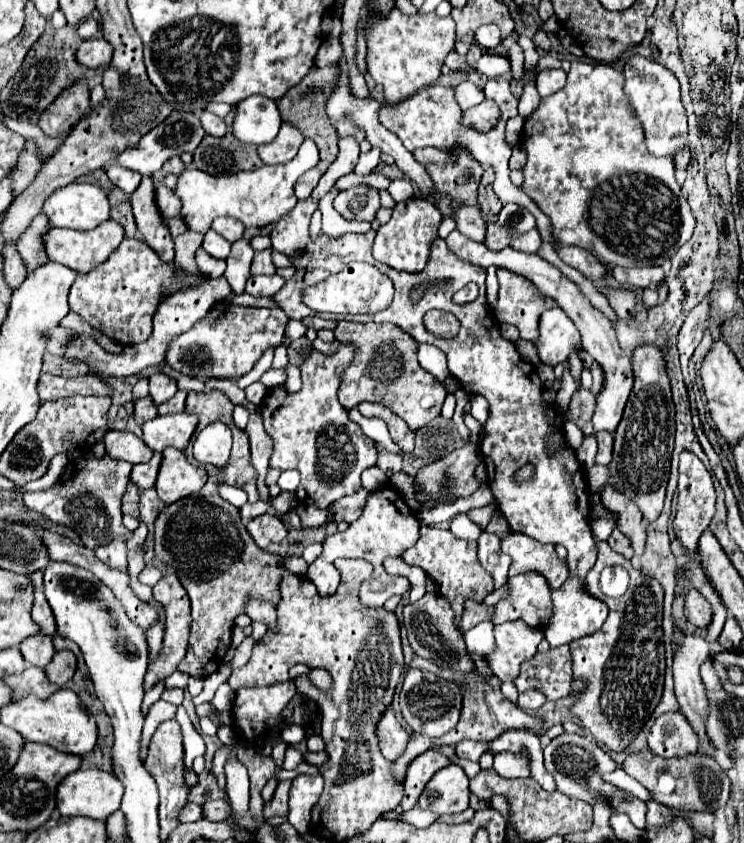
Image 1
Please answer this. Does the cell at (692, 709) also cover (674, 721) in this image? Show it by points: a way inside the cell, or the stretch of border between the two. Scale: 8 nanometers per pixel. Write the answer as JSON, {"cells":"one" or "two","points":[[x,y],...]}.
{"cells":"two","points":[[679,711],[686,717],[686,720],[688,720],[690,726],[694,729],[695,735],[698,735],[699,740]]}

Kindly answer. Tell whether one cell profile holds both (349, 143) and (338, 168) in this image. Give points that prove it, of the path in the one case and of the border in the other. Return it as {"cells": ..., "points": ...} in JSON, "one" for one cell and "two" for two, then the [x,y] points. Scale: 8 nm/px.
{"cells":"one","points":[[348,156]]}

